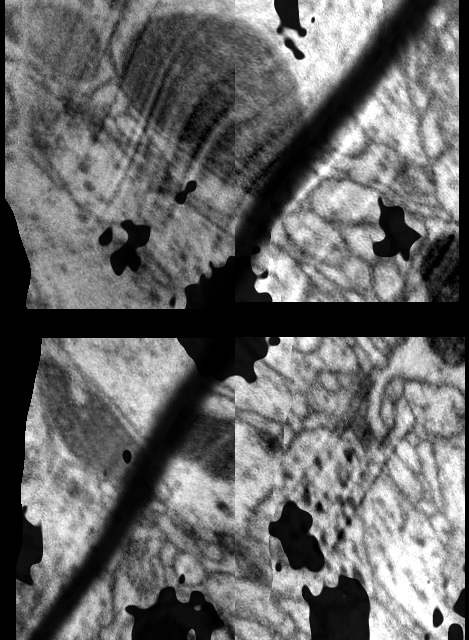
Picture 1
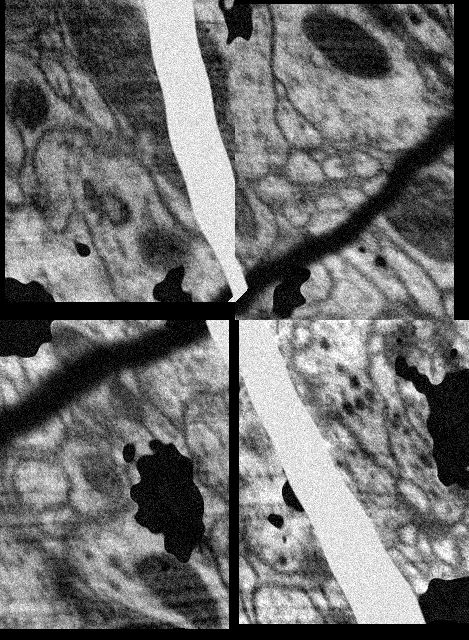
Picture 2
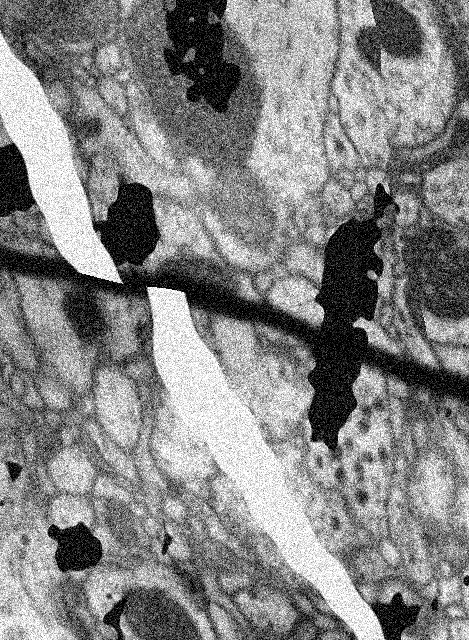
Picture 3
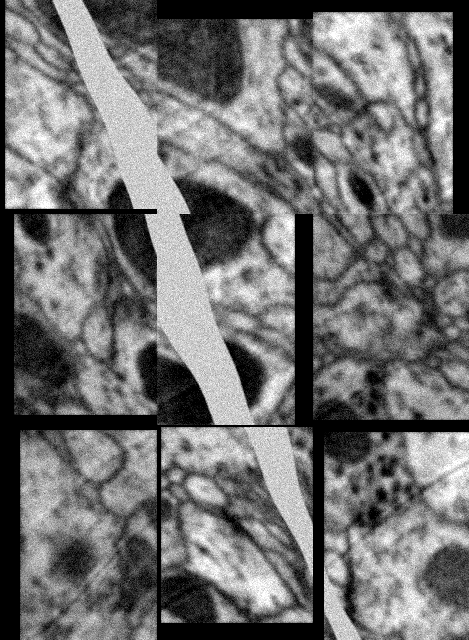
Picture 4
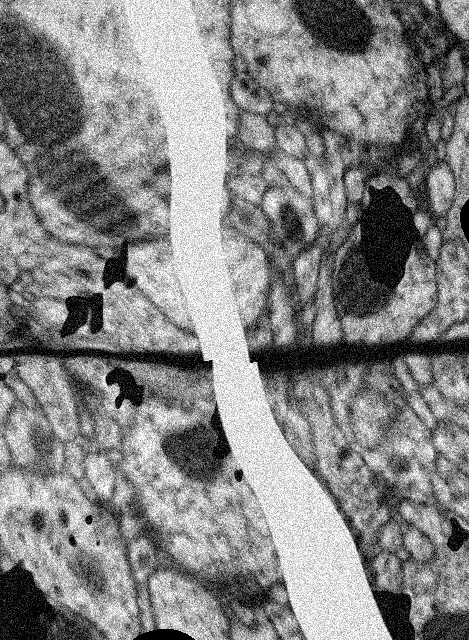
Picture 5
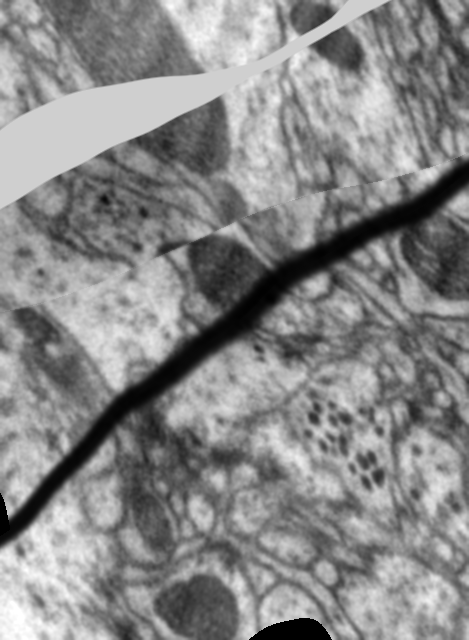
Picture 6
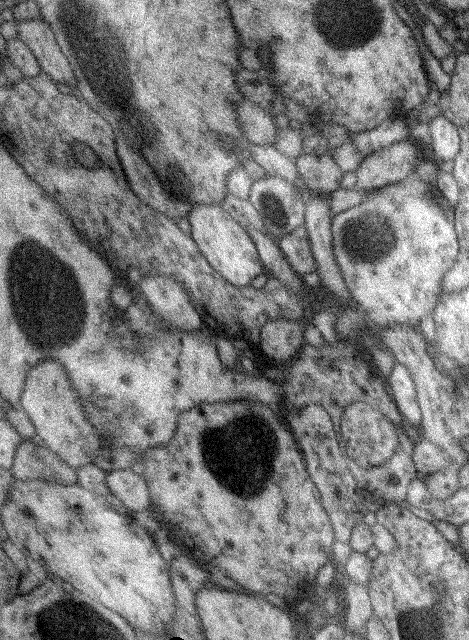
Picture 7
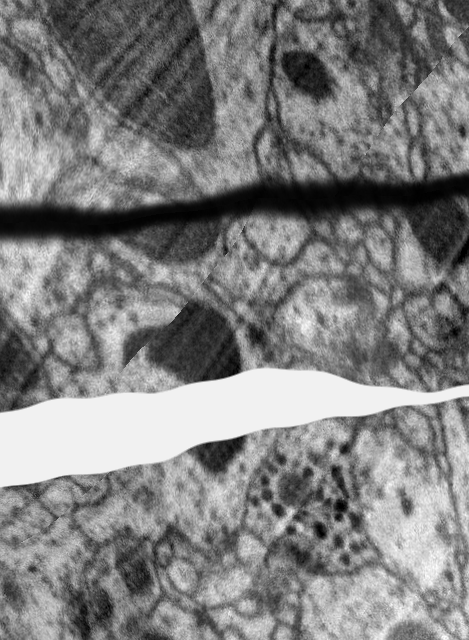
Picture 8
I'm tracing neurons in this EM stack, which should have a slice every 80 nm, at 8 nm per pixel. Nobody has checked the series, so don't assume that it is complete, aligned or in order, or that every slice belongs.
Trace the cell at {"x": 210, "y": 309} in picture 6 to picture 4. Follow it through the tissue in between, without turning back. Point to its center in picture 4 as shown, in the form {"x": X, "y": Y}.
{"x": 197, "y": 214}

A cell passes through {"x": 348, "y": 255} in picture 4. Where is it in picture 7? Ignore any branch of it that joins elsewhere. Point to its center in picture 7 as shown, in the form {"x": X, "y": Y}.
{"x": 229, "y": 249}

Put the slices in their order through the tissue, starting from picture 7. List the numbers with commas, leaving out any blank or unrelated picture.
7, 5, 2, 3, 6, 1, 8, 4

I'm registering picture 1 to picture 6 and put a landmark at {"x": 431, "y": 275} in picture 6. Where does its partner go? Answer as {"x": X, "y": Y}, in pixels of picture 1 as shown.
{"x": 432, "y": 296}

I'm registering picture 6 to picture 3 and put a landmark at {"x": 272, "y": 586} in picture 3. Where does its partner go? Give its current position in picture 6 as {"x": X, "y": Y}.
{"x": 300, "y": 523}

